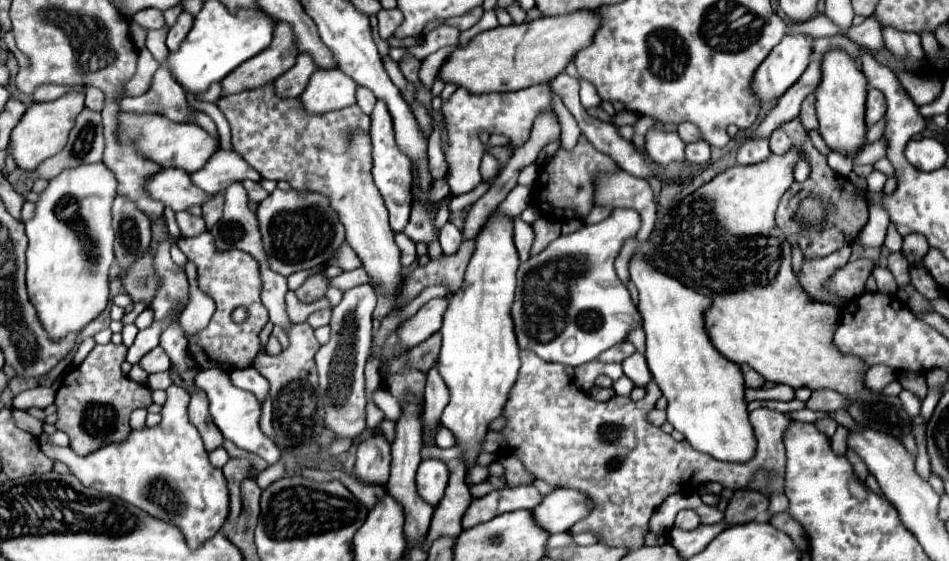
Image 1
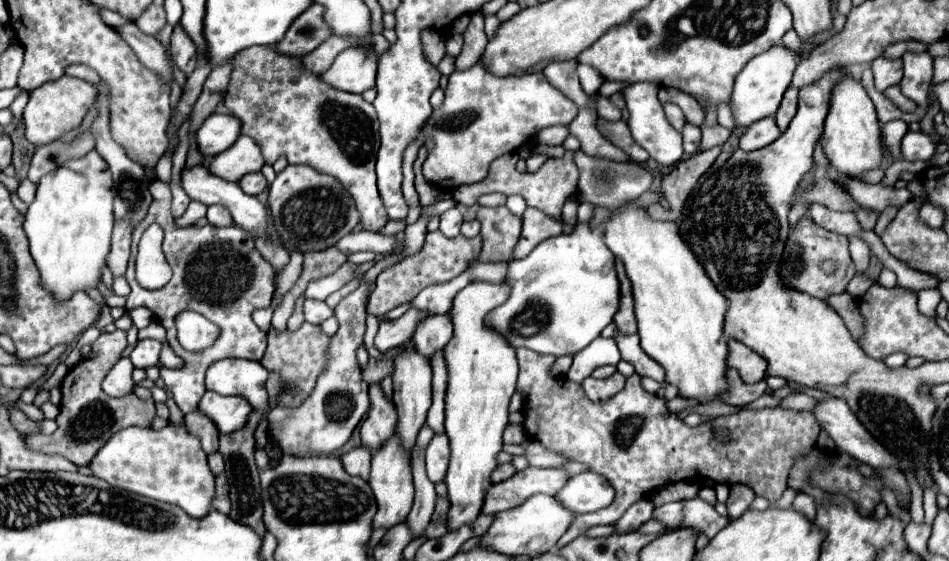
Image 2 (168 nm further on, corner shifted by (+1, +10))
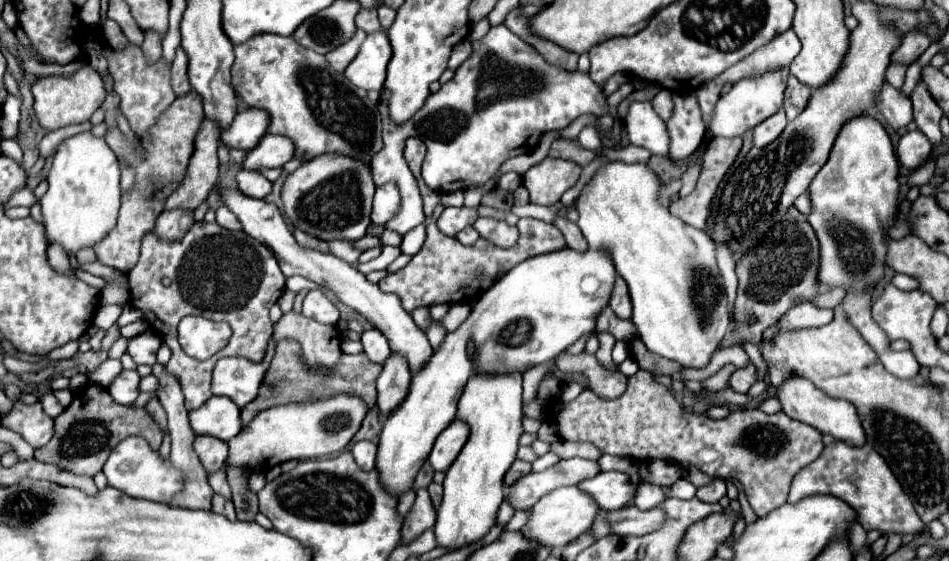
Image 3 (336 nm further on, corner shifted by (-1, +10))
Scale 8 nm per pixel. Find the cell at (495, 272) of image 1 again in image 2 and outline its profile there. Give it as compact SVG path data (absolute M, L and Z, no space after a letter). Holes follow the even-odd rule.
M472 282L454 298L450 310L454 336L444 348L450 380L446 390L446 434L450 438L450 468L446 474L448 486L448 530L454 532L478 518L484 496L492 486L490 474L496 470L496 456L502 450L502 434L508 426L508 404L516 392L519 365L514 348L506 340L484 326L484 316L508 298L508 284Z

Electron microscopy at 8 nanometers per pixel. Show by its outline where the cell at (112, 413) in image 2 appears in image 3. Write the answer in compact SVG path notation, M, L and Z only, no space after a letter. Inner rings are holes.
M88 384L74 392L72 404L60 416L54 418L54 424L54 438L46 446L38 448L34 452L34 458L88 476L94 476L102 470L112 448L126 436L144 436L154 450L160 448L164 436L162 428L158 428L158 422L146 412L146 408L116 404L108 396L106 388L98 384Z

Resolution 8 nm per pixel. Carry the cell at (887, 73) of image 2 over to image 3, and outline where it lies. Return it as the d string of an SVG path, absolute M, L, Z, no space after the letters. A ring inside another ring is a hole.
M910 32L902 38L902 44L892 52L892 62L902 64L902 66L910 66L930 44L932 44L932 40L926 34Z

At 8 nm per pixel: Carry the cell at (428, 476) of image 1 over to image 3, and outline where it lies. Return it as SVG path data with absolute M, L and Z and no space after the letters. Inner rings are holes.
M454 420L436 438L436 444L428 456L428 462L434 468L434 472L446 472L450 464L456 460L456 456L460 454L466 440L468 440L468 426L460 420Z

